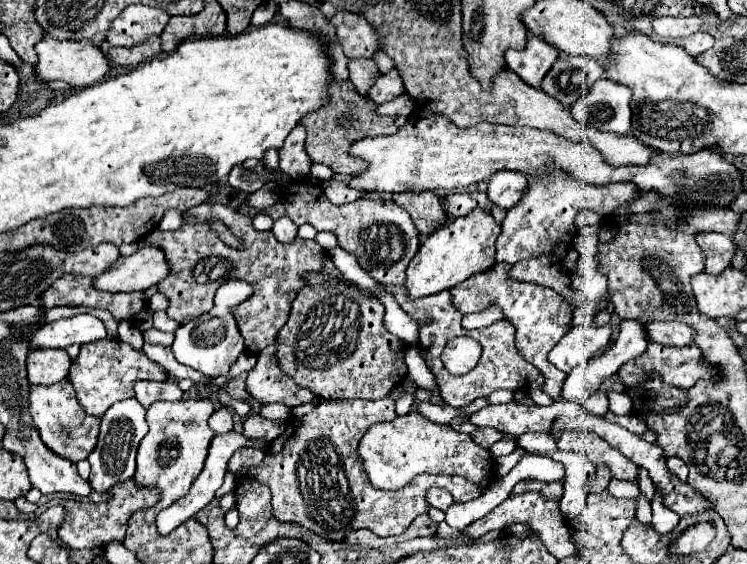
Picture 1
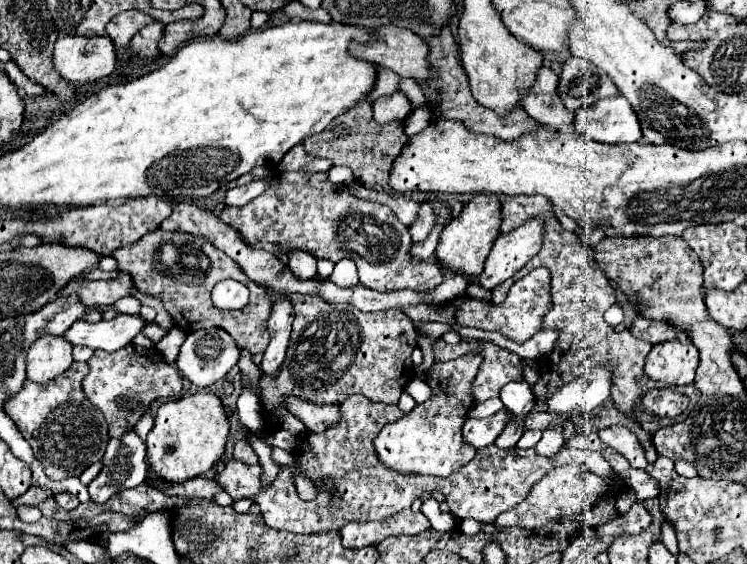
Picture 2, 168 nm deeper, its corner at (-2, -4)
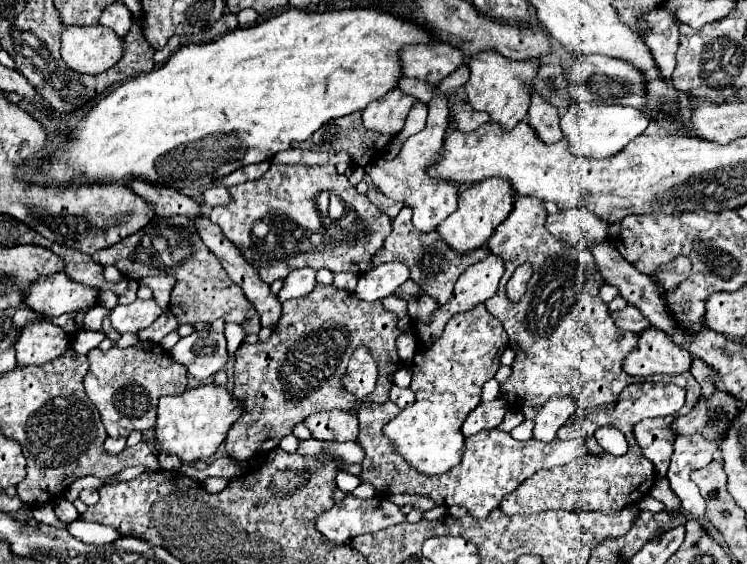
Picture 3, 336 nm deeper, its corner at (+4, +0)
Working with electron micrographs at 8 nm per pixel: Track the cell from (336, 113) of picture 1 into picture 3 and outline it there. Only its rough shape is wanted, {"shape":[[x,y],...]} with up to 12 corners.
{"shape":[[361,113],[319,127],[291,147],[347,151],[365,167],[387,153],[381,133],[363,129]]}

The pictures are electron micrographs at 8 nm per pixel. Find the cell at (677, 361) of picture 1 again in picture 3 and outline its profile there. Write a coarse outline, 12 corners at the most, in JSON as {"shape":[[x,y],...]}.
{"shape":[[649,327],[623,369],[635,377],[681,375],[691,353]]}

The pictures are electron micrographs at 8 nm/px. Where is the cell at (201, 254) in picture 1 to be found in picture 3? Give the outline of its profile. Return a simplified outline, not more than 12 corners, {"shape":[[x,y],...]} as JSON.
{"shape":[[187,217],[99,249],[131,279],[171,275],[179,323],[261,323]]}

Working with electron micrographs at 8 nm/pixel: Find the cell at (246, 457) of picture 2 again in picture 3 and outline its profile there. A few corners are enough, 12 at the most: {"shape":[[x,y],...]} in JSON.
{"shape":[[315,283],[265,343],[235,353],[227,455],[275,449],[303,417],[353,411],[367,347],[385,403],[403,365],[395,313]]}

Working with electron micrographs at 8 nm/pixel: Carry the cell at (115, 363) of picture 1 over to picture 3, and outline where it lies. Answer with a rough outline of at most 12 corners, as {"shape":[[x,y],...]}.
{"shape":[[161,345],[89,351],[85,393],[109,437],[155,425],[187,387]]}

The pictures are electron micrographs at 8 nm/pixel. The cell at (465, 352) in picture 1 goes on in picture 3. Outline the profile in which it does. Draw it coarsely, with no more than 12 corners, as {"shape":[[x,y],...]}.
{"shape":[[479,303],[415,355],[415,403],[383,427],[423,475],[461,463],[461,425],[507,333]]}

